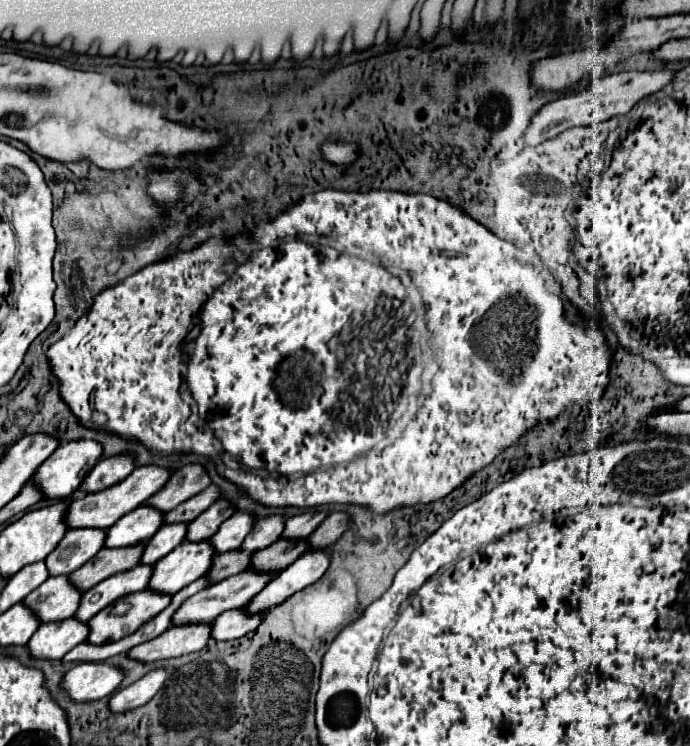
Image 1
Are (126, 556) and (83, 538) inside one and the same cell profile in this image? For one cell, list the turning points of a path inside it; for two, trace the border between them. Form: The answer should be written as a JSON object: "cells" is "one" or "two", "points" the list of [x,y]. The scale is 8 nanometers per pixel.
{"cells":"two","points":[[68,576],[73,571],[79,570],[79,567],[82,567],[89,559],[95,558],[95,555],[98,555],[98,552],[104,549],[104,547]]}

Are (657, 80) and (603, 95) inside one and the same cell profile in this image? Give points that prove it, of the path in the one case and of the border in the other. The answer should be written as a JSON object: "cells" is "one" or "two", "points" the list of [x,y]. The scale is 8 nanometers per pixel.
{"cells":"one","points":[[630,92]]}

